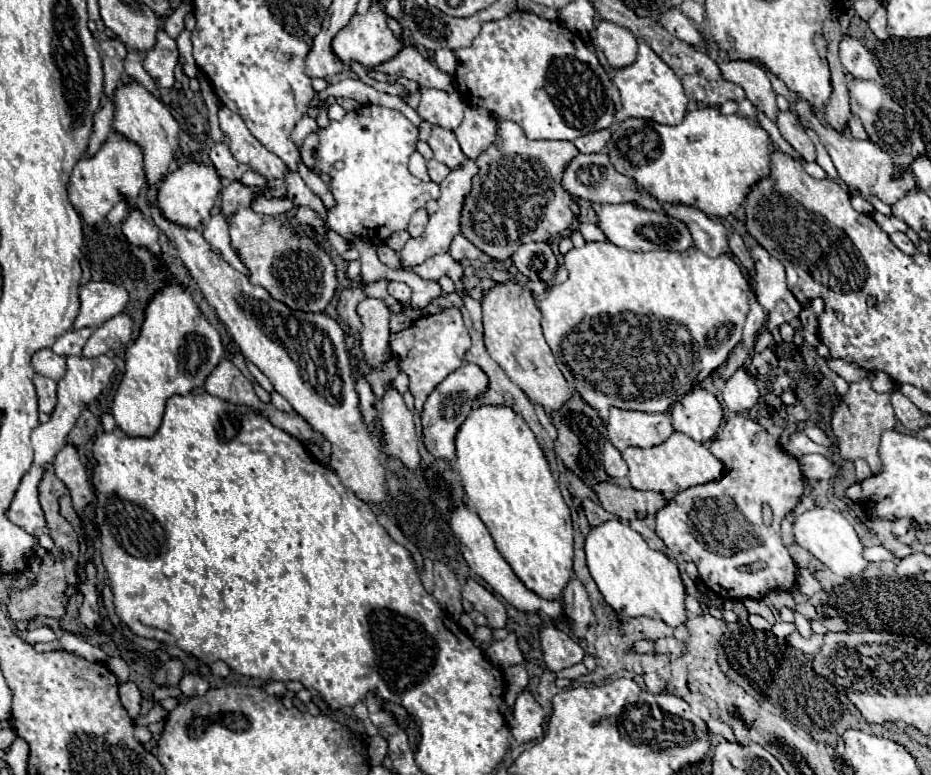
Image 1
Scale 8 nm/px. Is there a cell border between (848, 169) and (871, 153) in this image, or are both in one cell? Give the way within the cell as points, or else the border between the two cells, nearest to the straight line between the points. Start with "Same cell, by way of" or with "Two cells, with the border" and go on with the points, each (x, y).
Same cell, by way of (859, 161)

